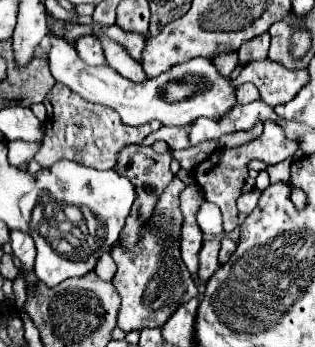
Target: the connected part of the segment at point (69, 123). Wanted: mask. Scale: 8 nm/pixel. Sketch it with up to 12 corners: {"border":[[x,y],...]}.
{"border":[[63,84],[49,90],[41,168],[67,158],[111,170],[127,144],[161,128],[115,110]]}

